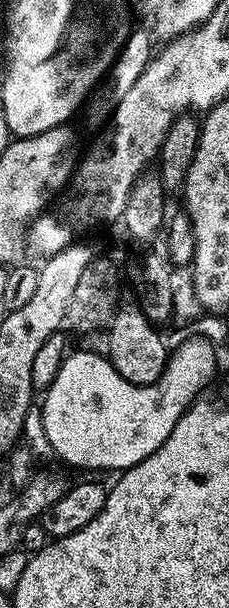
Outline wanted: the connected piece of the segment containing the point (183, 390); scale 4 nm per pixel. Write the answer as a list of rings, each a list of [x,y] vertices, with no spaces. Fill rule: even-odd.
[[[80,350],[64,359],[45,401],[41,403],[48,446],[75,467],[124,472],[139,465],[164,445],[180,416],[187,412],[201,392],[191,389],[191,385],[175,385],[175,381],[167,377],[167,368],[153,384],[132,386],[117,372],[108,356],[96,350]]]

